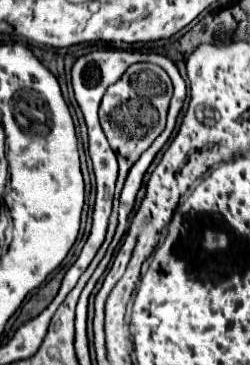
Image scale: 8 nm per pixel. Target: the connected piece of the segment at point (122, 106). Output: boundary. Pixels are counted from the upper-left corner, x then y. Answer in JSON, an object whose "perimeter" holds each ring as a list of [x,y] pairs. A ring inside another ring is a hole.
{"perimeter":[[[152,63],[132,65],[118,83],[108,87],[108,91],[102,99],[102,105],[100,105],[100,123],[108,137],[110,147],[114,149],[114,153],[118,157],[118,163],[120,163],[116,195],[120,193],[120,189],[124,185],[124,179],[126,179],[130,167],[164,131],[170,99],[172,99],[172,81],[162,67],[152,65]]]}

